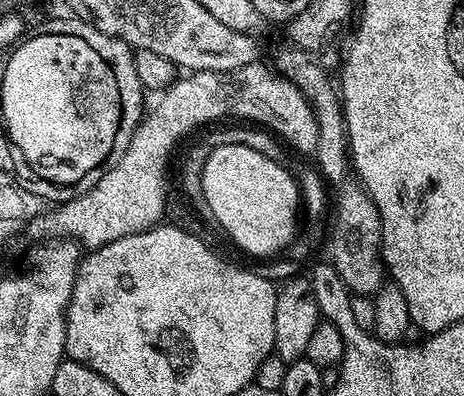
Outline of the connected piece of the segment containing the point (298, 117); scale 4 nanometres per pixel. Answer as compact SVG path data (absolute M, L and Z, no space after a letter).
M262 61L232 71L193 71L184 74L176 78L158 99L159 104L152 111L150 108L139 120L139 128L133 133L117 165L113 165L109 173L105 173L105 177L97 181L97 185L86 188L83 195L68 198L56 211L48 210L42 217L34 220L33 228L35 227L37 234L49 235L45 237L55 241L74 241L83 249L94 249L156 226L162 220L159 218L167 207L167 162L171 159L171 150L178 139L185 138L190 131L195 131L198 127L206 128L208 125L227 120L246 121L274 133L288 148L296 147L297 150L307 153L314 153L317 149L317 117L313 113L310 101L303 96L297 85L293 85L284 75L280 75L278 70L271 68L270 71Z

